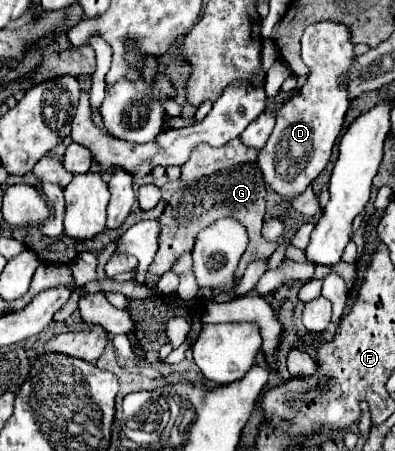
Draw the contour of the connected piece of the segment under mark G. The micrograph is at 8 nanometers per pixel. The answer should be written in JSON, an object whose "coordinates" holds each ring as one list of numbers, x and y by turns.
{"coordinates":[[241,163,241,165,235,165,231,169,201,177,193,185,187,185,187,187,175,191,171,201,165,205,165,211,157,219,159,225,161,225,159,249,155,253,153,263,147,269,147,275,161,277,167,271,171,271,171,267,175,265,175,261,179,261,183,257,183,253,193,251,197,233,203,231,205,227,209,227,211,223,215,223,217,219,223,219,223,217,231,217,231,219,239,221,249,233,249,245,247,245,247,251,241,257,239,275,243,275,243,269,249,263,265,261,277,251,279,245,267,243,267,241,263,241,263,237,259,237,261,223,265,219,265,183,263,183,263,175,261,175,257,163]]}

